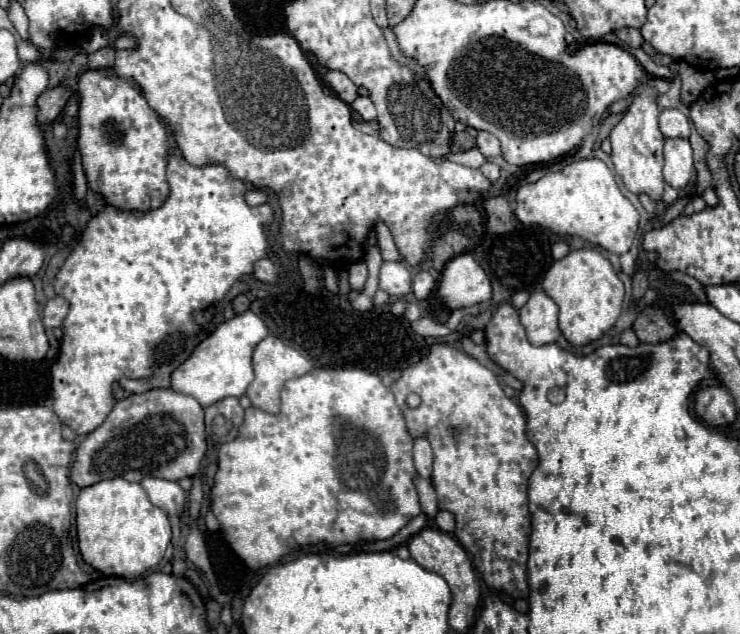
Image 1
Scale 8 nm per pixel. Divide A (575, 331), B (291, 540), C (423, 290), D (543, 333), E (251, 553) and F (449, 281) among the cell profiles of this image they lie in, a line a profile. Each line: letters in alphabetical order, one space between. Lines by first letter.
A
B E
C
D
F

